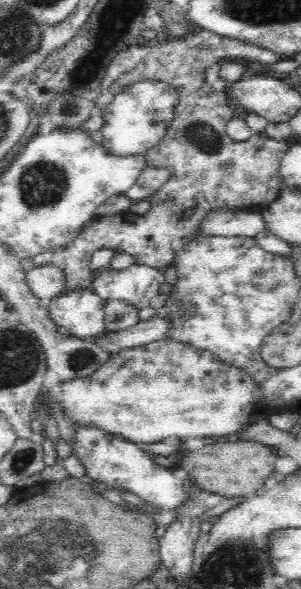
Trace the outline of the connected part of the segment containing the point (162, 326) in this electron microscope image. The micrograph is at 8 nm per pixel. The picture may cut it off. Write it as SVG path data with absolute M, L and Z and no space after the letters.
M155 316L150 320L140 320L140 323L134 325L131 329L105 332L100 337L108 342L108 348L112 353L120 353L122 349L136 349L151 345L154 341L165 339L168 333L168 321Z

